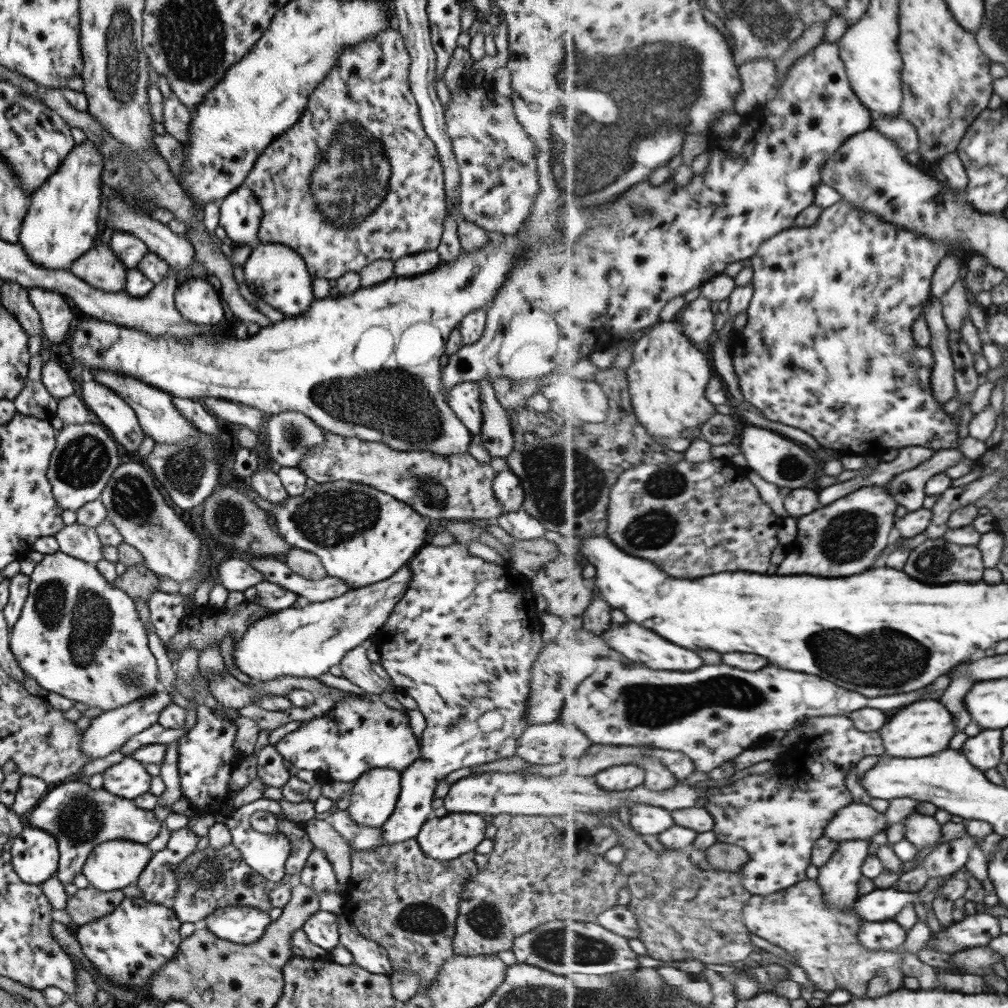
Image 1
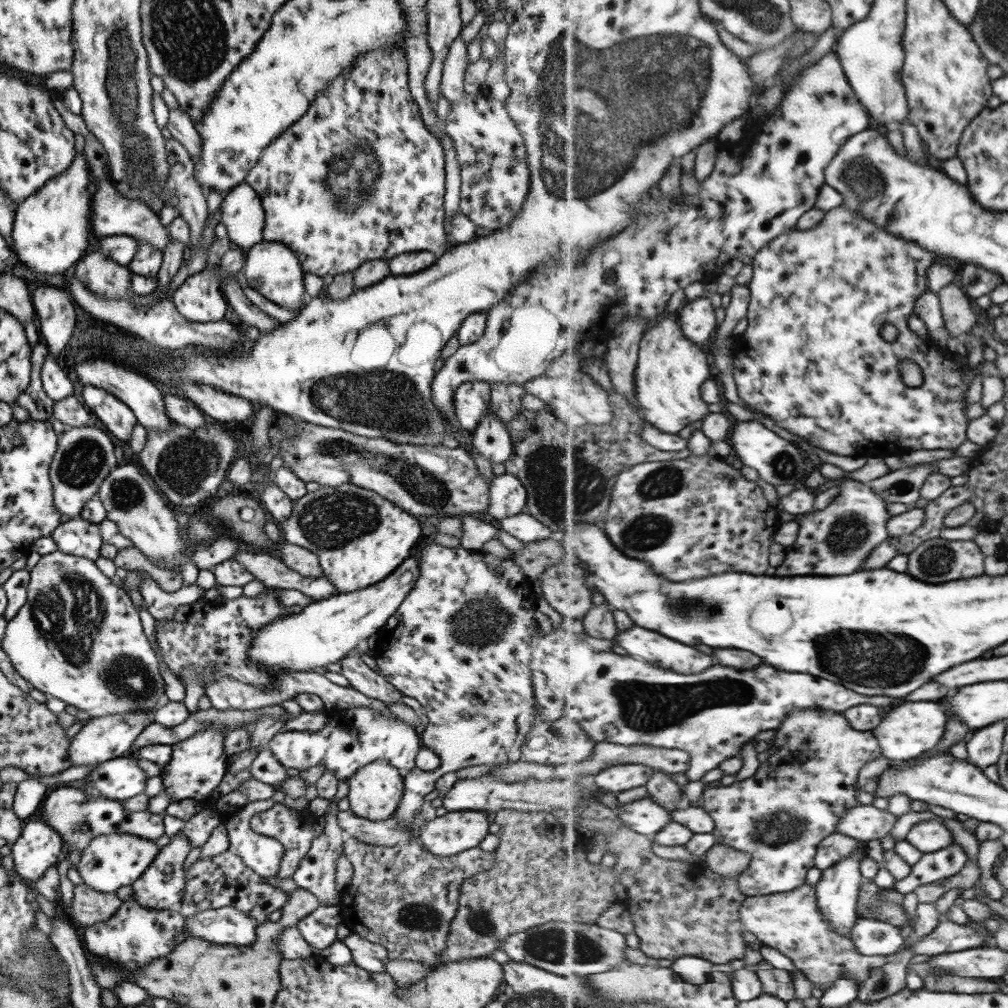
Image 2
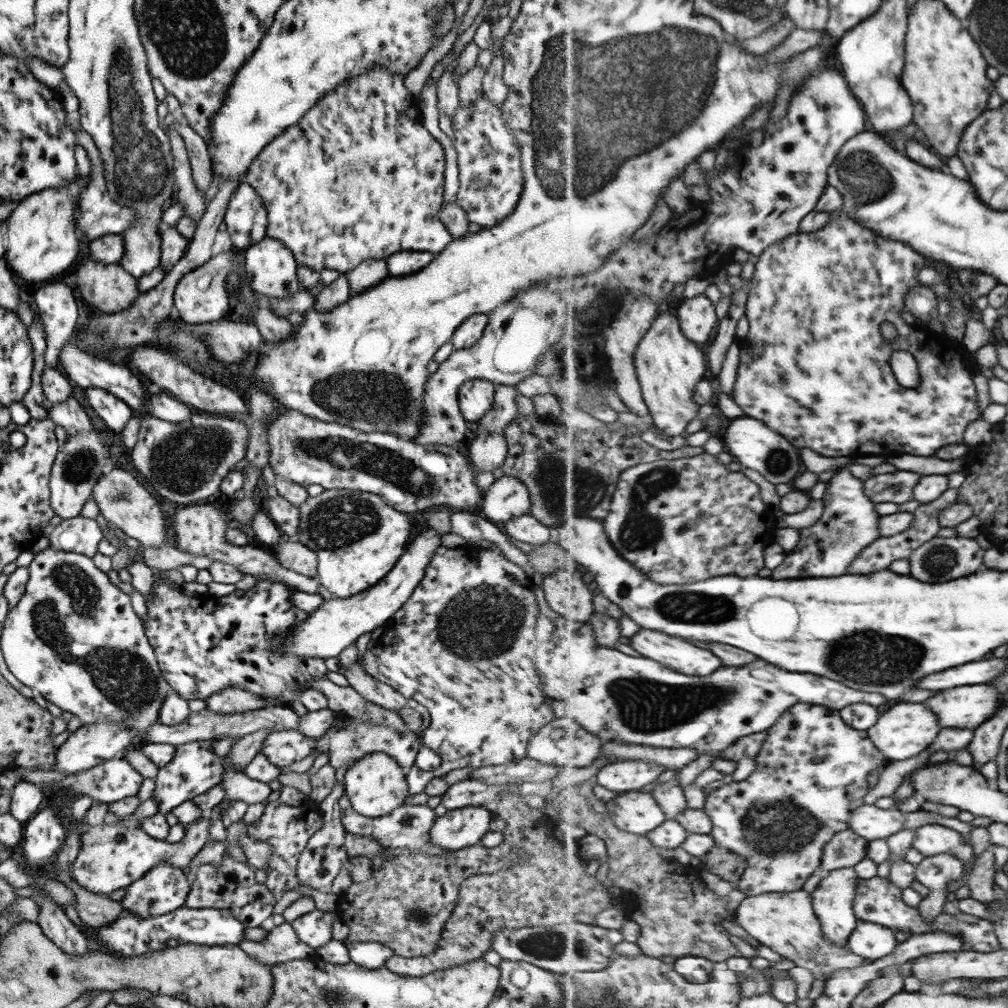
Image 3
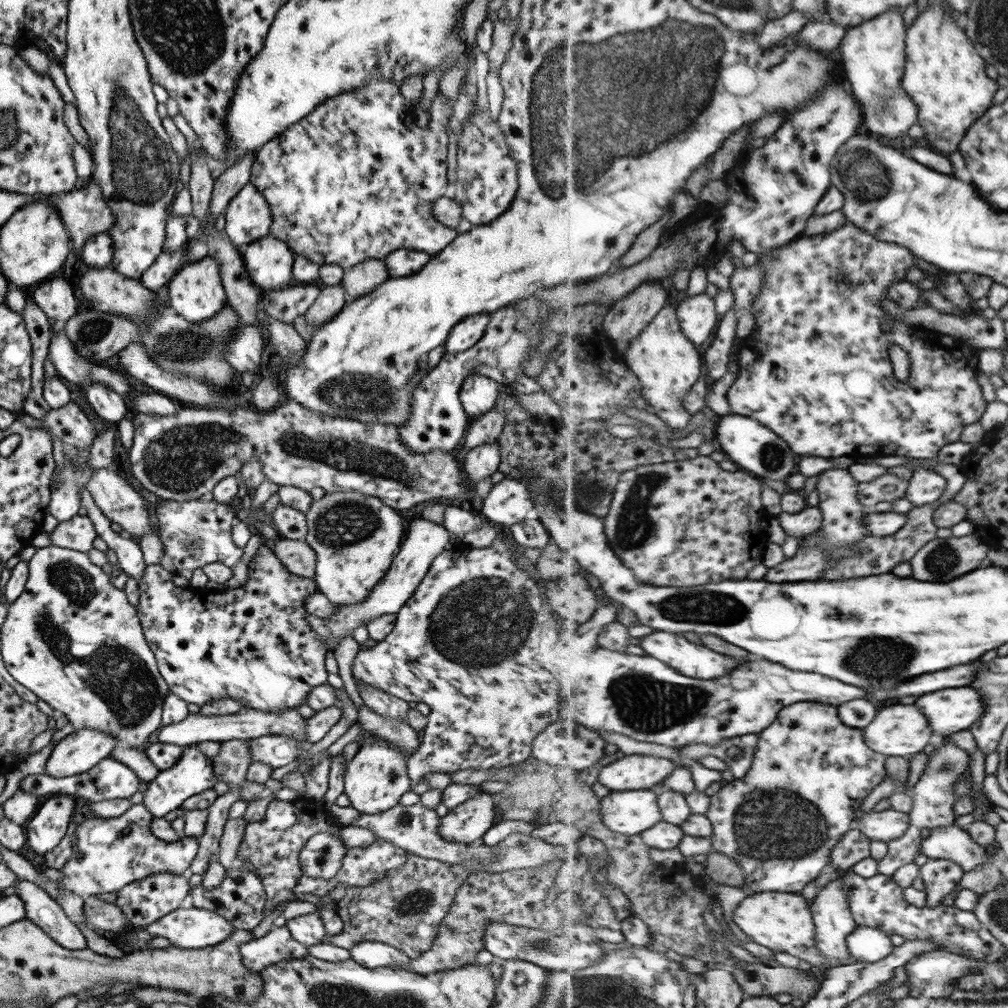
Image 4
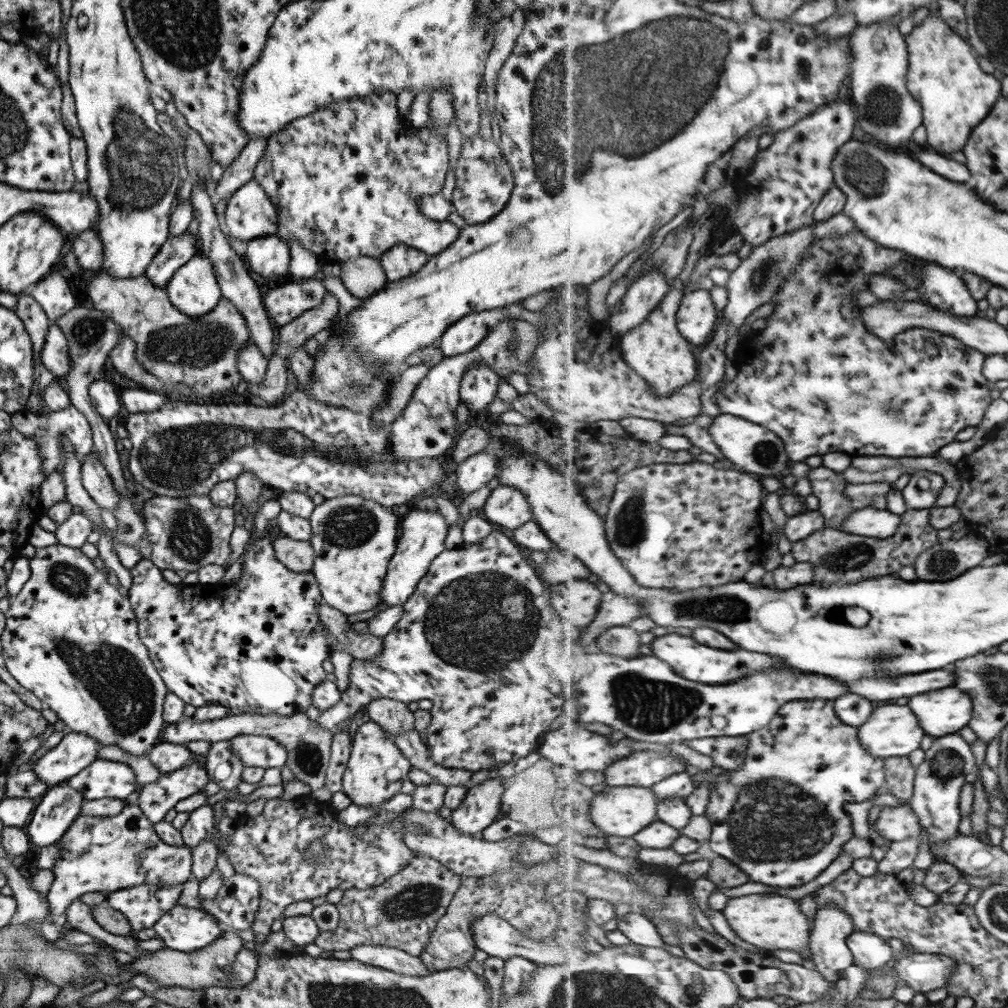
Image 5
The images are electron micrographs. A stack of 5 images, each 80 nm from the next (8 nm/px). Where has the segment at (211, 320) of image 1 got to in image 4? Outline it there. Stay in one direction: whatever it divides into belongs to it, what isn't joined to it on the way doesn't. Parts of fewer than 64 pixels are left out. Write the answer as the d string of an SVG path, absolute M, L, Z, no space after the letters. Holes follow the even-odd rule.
M265 236L250 242L242 261L251 282L260 293L278 291L297 284L292 277L292 250L277 238ZM207 256L184 264L168 282L168 305L187 322L201 322L211 318L225 304L218 264L212 257Z

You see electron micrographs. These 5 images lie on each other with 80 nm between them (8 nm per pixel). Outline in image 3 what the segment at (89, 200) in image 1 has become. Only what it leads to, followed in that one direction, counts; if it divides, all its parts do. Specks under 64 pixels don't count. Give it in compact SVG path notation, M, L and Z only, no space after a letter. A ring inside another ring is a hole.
M80 175L59 188L45 189L21 199L11 208L6 219L7 244L2 259L15 278L28 289L53 276L63 276L79 248L79 234L75 227L76 196L83 188L77 184Z

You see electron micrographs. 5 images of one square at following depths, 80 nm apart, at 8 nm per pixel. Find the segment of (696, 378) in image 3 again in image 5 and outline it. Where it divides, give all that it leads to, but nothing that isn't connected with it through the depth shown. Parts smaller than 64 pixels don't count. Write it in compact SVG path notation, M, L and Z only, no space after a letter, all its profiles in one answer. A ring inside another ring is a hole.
M671 288L649 317L621 336L625 360L649 382L660 397L672 396L685 385L695 382L699 374L694 345L681 334L678 322L678 310L685 293L684 290Z

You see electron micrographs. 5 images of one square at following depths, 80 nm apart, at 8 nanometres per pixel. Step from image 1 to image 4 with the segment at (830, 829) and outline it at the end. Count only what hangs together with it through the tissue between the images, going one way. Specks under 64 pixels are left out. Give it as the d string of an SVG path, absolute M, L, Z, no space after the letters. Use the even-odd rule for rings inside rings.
M893 809L881 812L870 811L857 816L855 827L861 829L871 840L889 842L901 838L912 825L910 813Z

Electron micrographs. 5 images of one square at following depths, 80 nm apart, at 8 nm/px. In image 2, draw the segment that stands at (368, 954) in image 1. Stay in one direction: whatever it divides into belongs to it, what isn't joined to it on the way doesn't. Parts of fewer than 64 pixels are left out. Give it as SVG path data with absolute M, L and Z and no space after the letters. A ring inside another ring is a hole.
M351 932L341 942L349 949L352 963L370 973L384 971L386 948L380 944L372 944L368 940L358 938Z

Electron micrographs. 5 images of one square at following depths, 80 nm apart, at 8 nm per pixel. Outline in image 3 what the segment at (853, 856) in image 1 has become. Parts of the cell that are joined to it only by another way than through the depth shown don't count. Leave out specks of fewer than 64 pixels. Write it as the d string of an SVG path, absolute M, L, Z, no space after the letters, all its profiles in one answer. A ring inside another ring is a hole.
M846 866L829 871L812 893L815 911L824 929L824 937L833 944L838 944L838 946L848 944L849 937L852 936L858 925L859 918L854 907L859 888L857 882L859 882L859 874L857 874L854 866Z

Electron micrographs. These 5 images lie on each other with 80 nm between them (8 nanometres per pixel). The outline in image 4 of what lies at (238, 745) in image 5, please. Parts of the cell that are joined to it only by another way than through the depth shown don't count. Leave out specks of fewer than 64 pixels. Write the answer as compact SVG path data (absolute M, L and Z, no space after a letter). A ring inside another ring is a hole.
M267 734L248 739L249 758L272 769L289 764L298 755L298 744L294 738Z

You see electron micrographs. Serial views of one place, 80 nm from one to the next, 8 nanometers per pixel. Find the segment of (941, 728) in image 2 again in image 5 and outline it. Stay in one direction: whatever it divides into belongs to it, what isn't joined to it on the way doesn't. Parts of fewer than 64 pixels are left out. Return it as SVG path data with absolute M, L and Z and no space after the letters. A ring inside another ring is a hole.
M881 706L873 712L869 722L865 722L860 730L860 741L865 750L868 750L873 756L878 758L908 757L911 752L921 748L921 740L925 738L924 728L919 726L917 716L911 712L909 706Z

